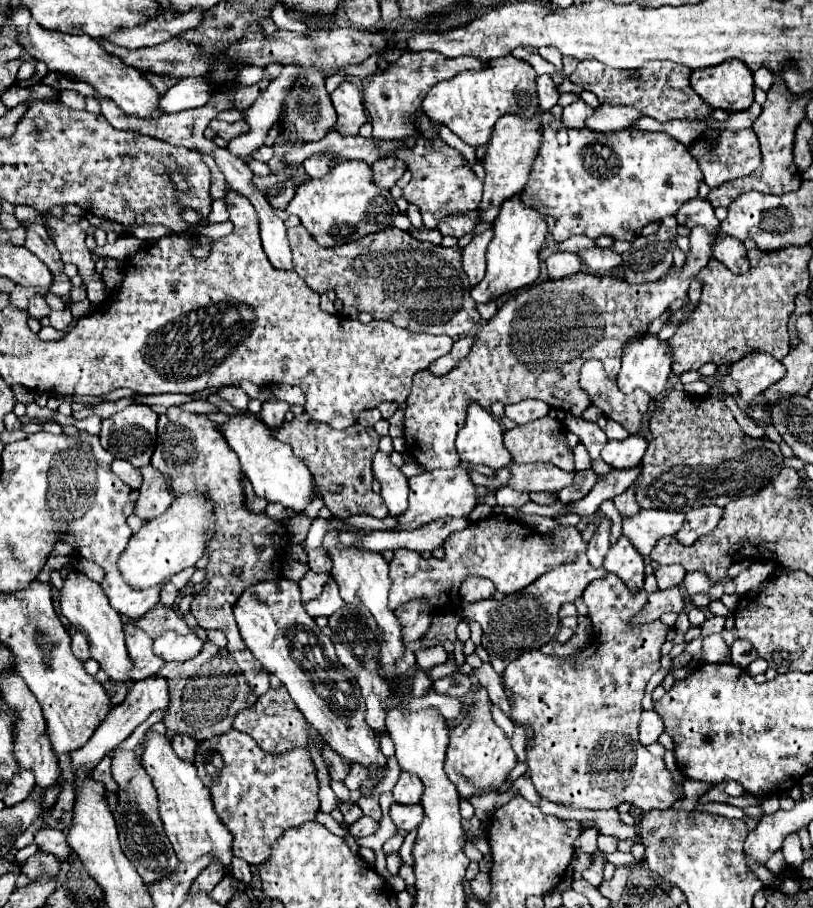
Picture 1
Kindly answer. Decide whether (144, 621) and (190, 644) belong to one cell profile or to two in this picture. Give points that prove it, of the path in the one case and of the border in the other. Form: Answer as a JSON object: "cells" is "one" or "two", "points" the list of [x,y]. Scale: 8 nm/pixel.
{"cells":"two","points":[[154,639],[160,638],[164,633],[167,633],[168,631],[173,631],[177,634],[182,635],[188,634],[190,632]]}

